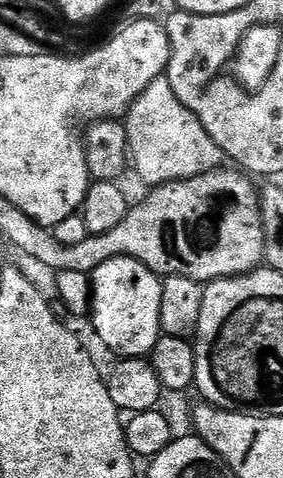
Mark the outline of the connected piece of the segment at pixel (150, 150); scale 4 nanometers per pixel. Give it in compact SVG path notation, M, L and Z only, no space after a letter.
M166 75L157 77L132 102L125 113L125 123L134 175L141 177L148 186L188 180L224 163L225 157L217 142L213 142L213 138L205 134L199 119L185 106L181 106Z

